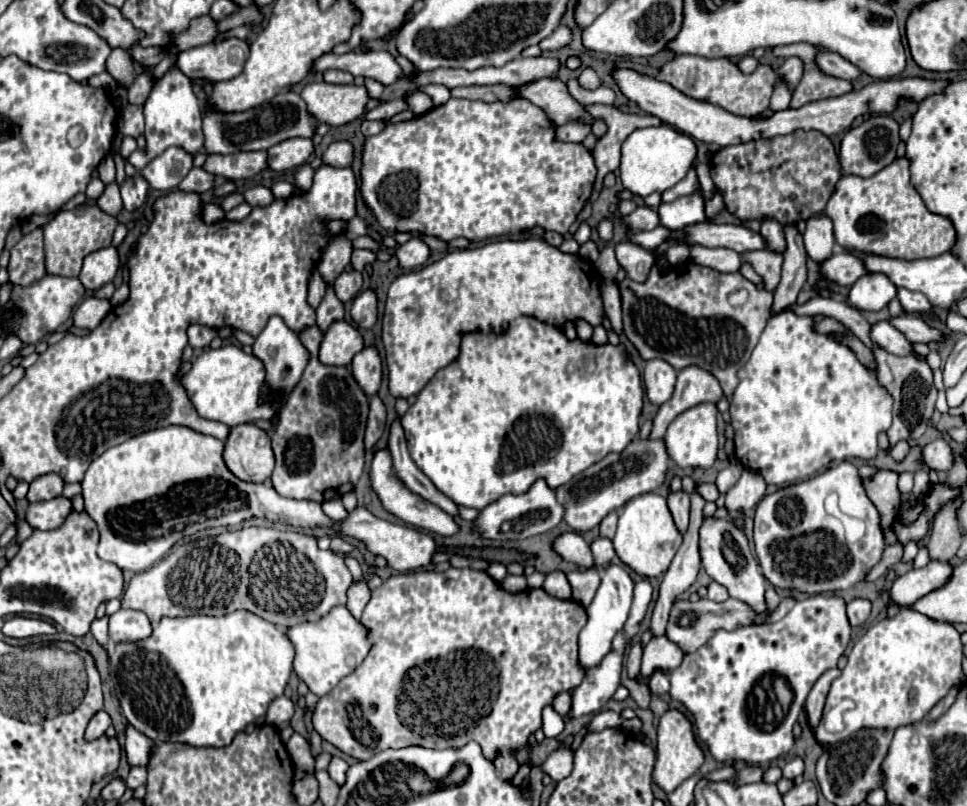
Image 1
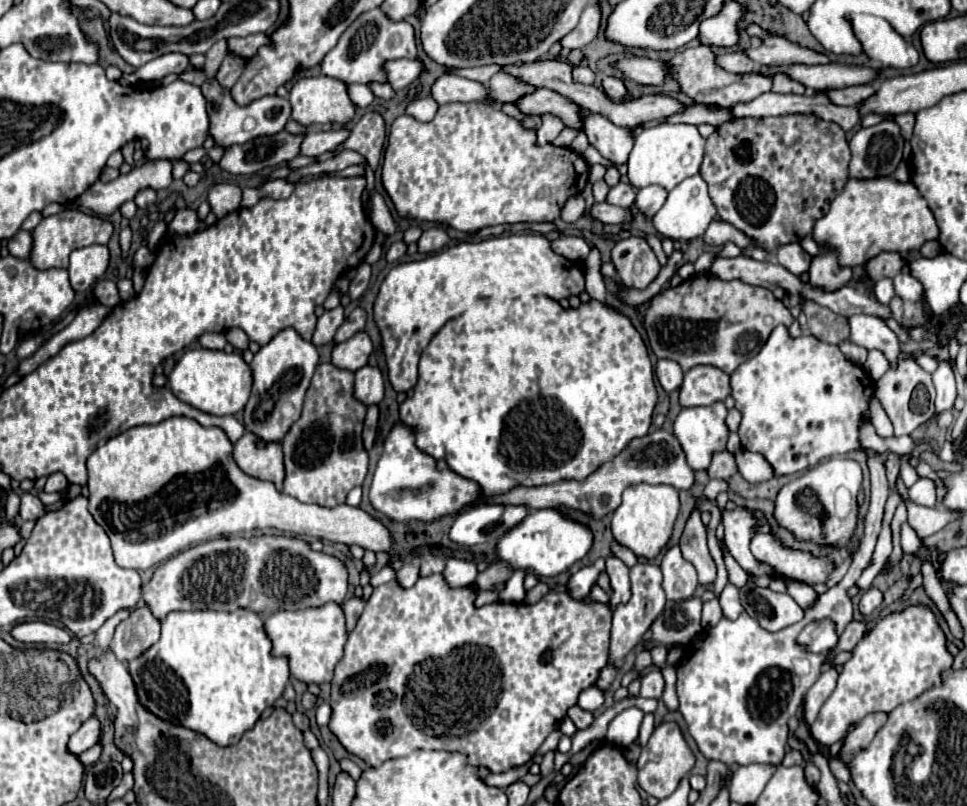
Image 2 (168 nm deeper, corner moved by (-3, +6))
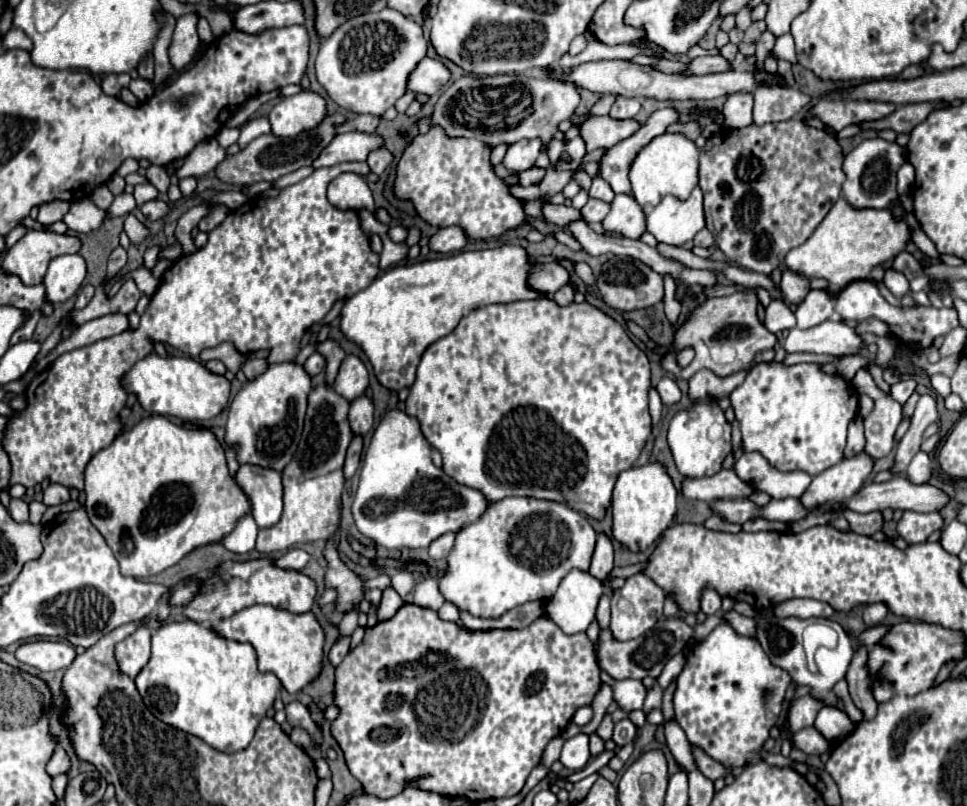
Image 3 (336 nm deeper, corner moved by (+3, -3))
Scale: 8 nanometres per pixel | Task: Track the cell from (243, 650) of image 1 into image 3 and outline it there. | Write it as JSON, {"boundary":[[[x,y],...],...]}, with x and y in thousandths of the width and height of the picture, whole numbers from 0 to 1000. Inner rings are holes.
{"boundary":[[[199,768],[172,773],[157,788],[157,815],[139,847],[159,890],[207,914],[230,934],[256,927],[267,897],[292,855],[283,835],[267,833],[261,800],[234,793]]]}

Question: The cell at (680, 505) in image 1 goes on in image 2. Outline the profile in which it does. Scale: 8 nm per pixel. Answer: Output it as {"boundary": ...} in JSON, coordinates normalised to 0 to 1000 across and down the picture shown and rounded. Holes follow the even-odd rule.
{"boundary":[[[716,635],[709,645],[705,667],[703,667],[705,690],[718,700],[722,710],[722,722],[726,727],[734,727],[740,720],[740,700],[732,685],[730,675],[730,655],[724,645],[724,635]]]}

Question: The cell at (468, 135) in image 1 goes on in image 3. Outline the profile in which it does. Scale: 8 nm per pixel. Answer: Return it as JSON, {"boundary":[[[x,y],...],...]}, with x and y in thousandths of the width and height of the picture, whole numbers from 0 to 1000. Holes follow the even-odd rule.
{"boundary":[[[449,155],[441,167],[430,167],[418,185],[407,222],[407,242],[412,247],[424,249],[430,257],[430,264],[449,282],[465,282],[474,279],[484,297],[507,297],[519,294],[521,289],[544,279],[542,252],[527,239],[527,230],[523,222],[511,215],[511,205],[507,200],[509,182],[482,170],[463,170],[455,155]]]}

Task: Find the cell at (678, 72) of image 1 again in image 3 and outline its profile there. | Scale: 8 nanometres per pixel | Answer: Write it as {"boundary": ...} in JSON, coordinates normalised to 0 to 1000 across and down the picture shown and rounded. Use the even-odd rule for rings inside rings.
{"boundary":[[[763,115],[751,123],[749,128],[749,145],[751,145],[751,155],[755,160],[765,160],[769,155],[778,153],[778,130],[780,130],[780,120],[778,115]]]}

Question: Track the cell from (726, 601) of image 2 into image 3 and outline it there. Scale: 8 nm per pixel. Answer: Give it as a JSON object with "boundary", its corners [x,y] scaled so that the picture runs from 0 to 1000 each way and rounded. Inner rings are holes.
{"boundary":[[[757,756],[757,758],[747,761],[747,768],[749,768],[761,785],[780,790],[780,778],[782,778],[782,773],[780,773],[778,766],[769,766],[769,763],[765,763],[765,761],[761,761],[761,758]]]}

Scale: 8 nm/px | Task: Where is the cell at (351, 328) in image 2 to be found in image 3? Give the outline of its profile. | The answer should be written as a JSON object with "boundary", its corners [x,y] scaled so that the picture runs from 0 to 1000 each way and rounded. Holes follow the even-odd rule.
{"boundary":[[[323,438],[316,450],[314,450],[314,458],[319,458],[319,465],[329,465],[337,453],[337,443],[331,440],[331,438]]]}

